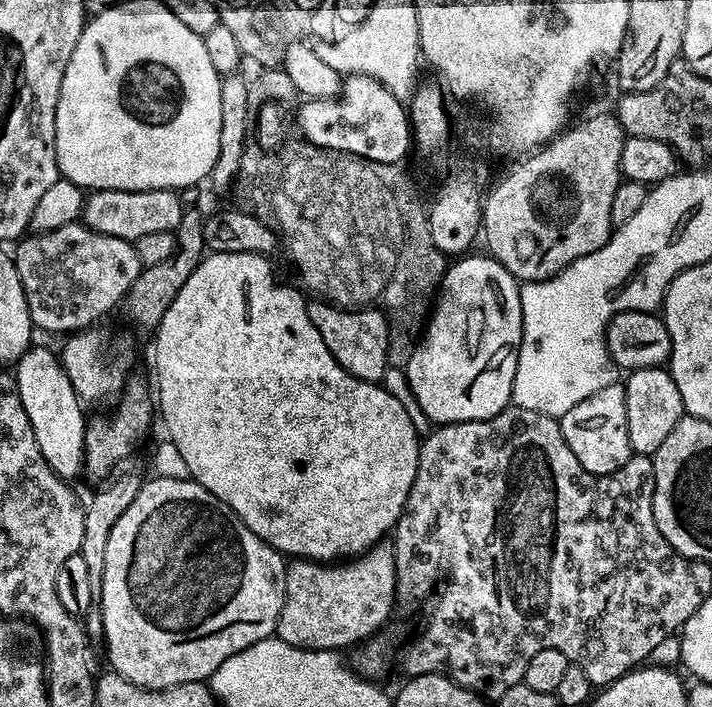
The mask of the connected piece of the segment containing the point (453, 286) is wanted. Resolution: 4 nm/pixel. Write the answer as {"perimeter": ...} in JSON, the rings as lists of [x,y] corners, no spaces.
{"perimeter":[[[487,254],[481,256],[465,255],[463,258],[457,259],[455,262],[447,265],[444,280],[440,284],[438,299],[435,301],[434,307],[430,313],[430,319],[424,329],[423,336],[420,337],[420,343],[416,345],[414,350],[414,358],[410,358],[406,369],[408,375],[408,388],[412,391],[412,396],[416,399],[416,404],[429,416],[436,426],[445,424],[457,424],[458,422],[470,422],[471,420],[489,420],[494,414],[501,412],[503,408],[509,407],[512,399],[512,383],[514,382],[514,374],[518,366],[518,354],[520,353],[520,343],[524,337],[524,311],[522,310],[522,302],[520,301],[521,285],[515,276],[507,272],[497,260],[492,259]]]}

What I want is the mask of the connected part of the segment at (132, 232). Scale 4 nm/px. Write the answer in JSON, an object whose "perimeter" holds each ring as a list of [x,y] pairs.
{"perimeter":[[[102,188],[87,193],[82,213],[82,223],[98,234],[110,234],[114,238],[135,242],[142,234],[159,234],[162,230],[175,232],[186,209],[186,204],[179,200],[171,188],[155,188],[131,192]]]}

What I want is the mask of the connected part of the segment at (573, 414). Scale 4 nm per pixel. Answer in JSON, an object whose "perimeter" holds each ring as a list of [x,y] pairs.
{"perimeter":[[[617,382],[598,390],[598,394],[590,394],[574,410],[559,417],[562,438],[566,438],[566,446],[574,450],[574,458],[582,462],[586,470],[595,476],[605,476],[622,466],[633,456],[630,446],[630,430],[626,430],[626,394],[623,383]]]}

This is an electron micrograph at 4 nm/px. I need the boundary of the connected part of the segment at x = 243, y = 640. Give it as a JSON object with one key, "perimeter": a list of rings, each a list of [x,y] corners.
{"perimeter":[[[161,476],[151,479],[148,481],[145,479],[141,483],[134,502],[126,506],[126,514],[122,514],[122,518],[114,522],[114,530],[110,530],[110,542],[106,542],[106,566],[102,574],[102,594],[98,598],[98,603],[104,623],[102,644],[103,647],[108,647],[108,660],[112,663],[109,664],[111,671],[122,674],[122,678],[130,678],[130,682],[143,688],[169,688],[178,686],[182,682],[207,681],[214,674],[214,670],[218,670],[218,666],[226,662],[226,658],[238,654],[238,650],[246,650],[246,646],[254,642],[269,639],[275,633],[276,623],[284,605],[286,560],[261,536],[254,534],[254,530],[250,530],[250,526],[246,526],[246,522],[242,522],[242,518],[238,518],[238,514],[234,514],[234,510],[230,510],[226,502],[214,498],[210,490],[206,490],[195,480],[191,478],[179,480]]]}

